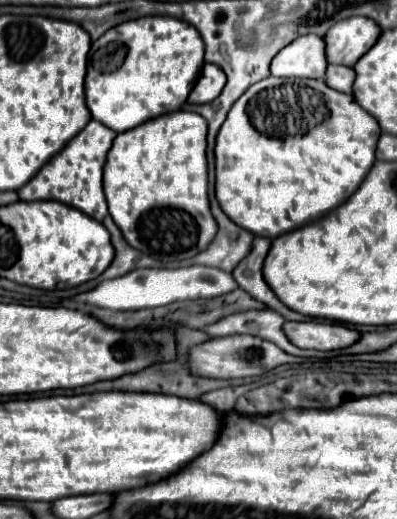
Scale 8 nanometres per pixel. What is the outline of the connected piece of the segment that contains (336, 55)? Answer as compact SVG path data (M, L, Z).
M349 17L339 21L325 35L329 63L341 63L353 67L379 39L381 27L369 17Z

